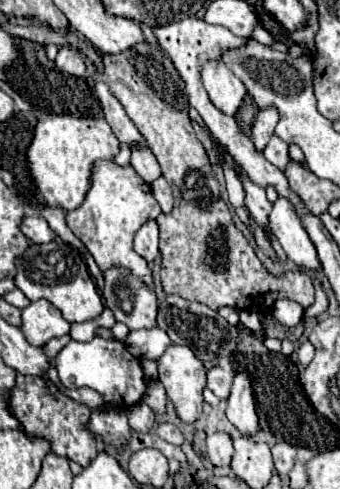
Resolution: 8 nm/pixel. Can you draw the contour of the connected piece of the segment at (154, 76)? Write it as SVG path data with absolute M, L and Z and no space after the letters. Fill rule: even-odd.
M140 42L120 54L100 54L102 70L96 68L82 50L76 52L82 56L92 80L106 82L110 86L110 94L118 98L128 118L150 142L150 150L162 168L162 176L170 186L174 186L174 210L156 218L160 226L162 252L160 276L166 294L200 302L214 310L222 306L232 306L238 310L246 308L260 314L268 314L270 306L278 298L288 298L304 308L312 306L314 286L310 276L306 272L286 272L282 278L268 274L256 258L248 240L232 224L230 210L220 198L220 186L212 172L208 154L192 128L188 116L190 104L186 98L186 86L166 52L158 50L148 42ZM218 232L224 234L224 268L208 264L210 248L214 246L214 234Z

